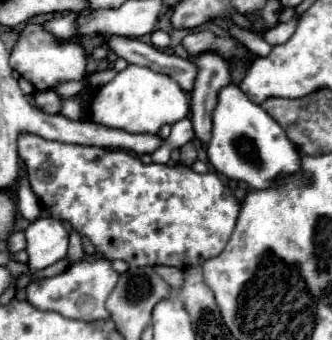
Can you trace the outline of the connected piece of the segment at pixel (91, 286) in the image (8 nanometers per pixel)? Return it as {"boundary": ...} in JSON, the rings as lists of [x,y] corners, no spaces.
{"boundary":[[[106,259],[92,261],[92,263],[80,261],[56,277],[30,283],[26,287],[28,303],[42,311],[58,311],[64,317],[82,319],[88,323],[104,323],[110,317],[106,311],[106,299],[108,299],[110,291],[114,289],[116,281],[118,281],[118,271],[112,267],[110,261],[106,261]]]}

